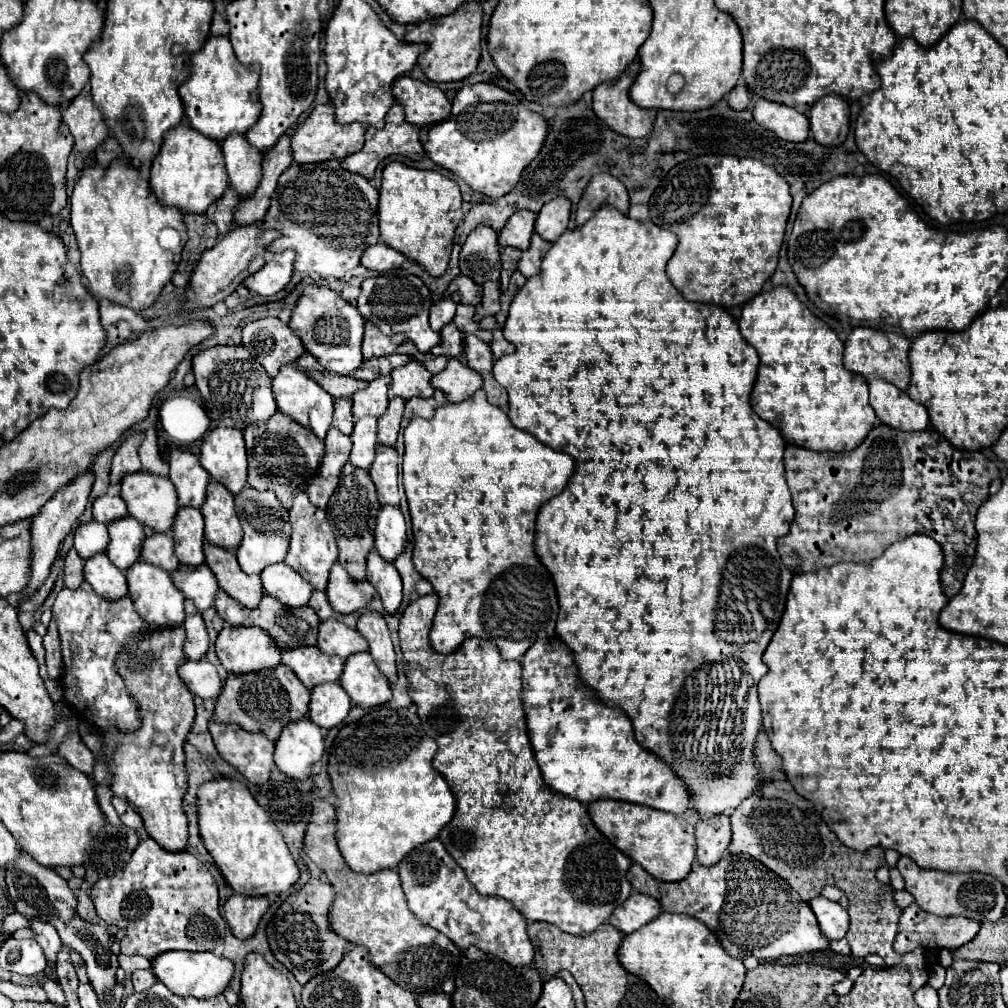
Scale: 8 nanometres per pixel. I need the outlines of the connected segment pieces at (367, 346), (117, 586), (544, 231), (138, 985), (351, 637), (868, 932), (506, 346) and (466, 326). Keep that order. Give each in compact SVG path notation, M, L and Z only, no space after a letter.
M365 324L365 336L363 336L363 358L375 358L375 356L387 356L393 354L396 348L405 340L404 334L394 334L387 338L381 334L381 330L373 324Z
M97 554L85 562L85 580L93 586L97 596L105 600L119 600L127 596L127 580L105 554Z
M553 198L537 214L535 232L545 240L555 242L567 230L569 216L571 216L571 202L567 198Z
M135 970L131 980L133 980L133 986L135 986L135 992L143 992L157 982L157 976L151 970Z
M325 620L319 626L319 650L327 656L339 656L347 660L357 652L367 650L367 640L357 632L341 624L339 620Z
M773 780L745 798L731 814L731 828L733 840L729 844L729 852L749 854L757 858L769 870L781 876L793 890L797 890L805 902L819 896L825 884L833 884L845 892L845 896L849 898L851 918L851 926L845 938L851 946L853 956L865 958L869 954L879 954L889 966L903 964L911 974L911 990L927 984L929 972L925 950L917 948L909 954L897 954L893 948L901 908L893 898L895 890L889 884L877 882L875 878L875 870L879 866L885 866L881 848L859 852L845 846L825 824L813 802L799 796L789 780Z
M495 328L495 330L493 330L491 352L493 352L495 360L499 360L499 358L501 358L501 356L505 356L505 354L513 354L513 352L515 352L513 344L509 344L509 342L503 338L503 334L501 334L501 330L499 330L499 328Z
M459 304L457 306L457 314L455 314L455 318L453 318L453 322L455 322L455 326L461 330L461 332L477 332L479 330L479 326L473 322L473 314L475 314L475 308L473 306L463 306L463 304Z

